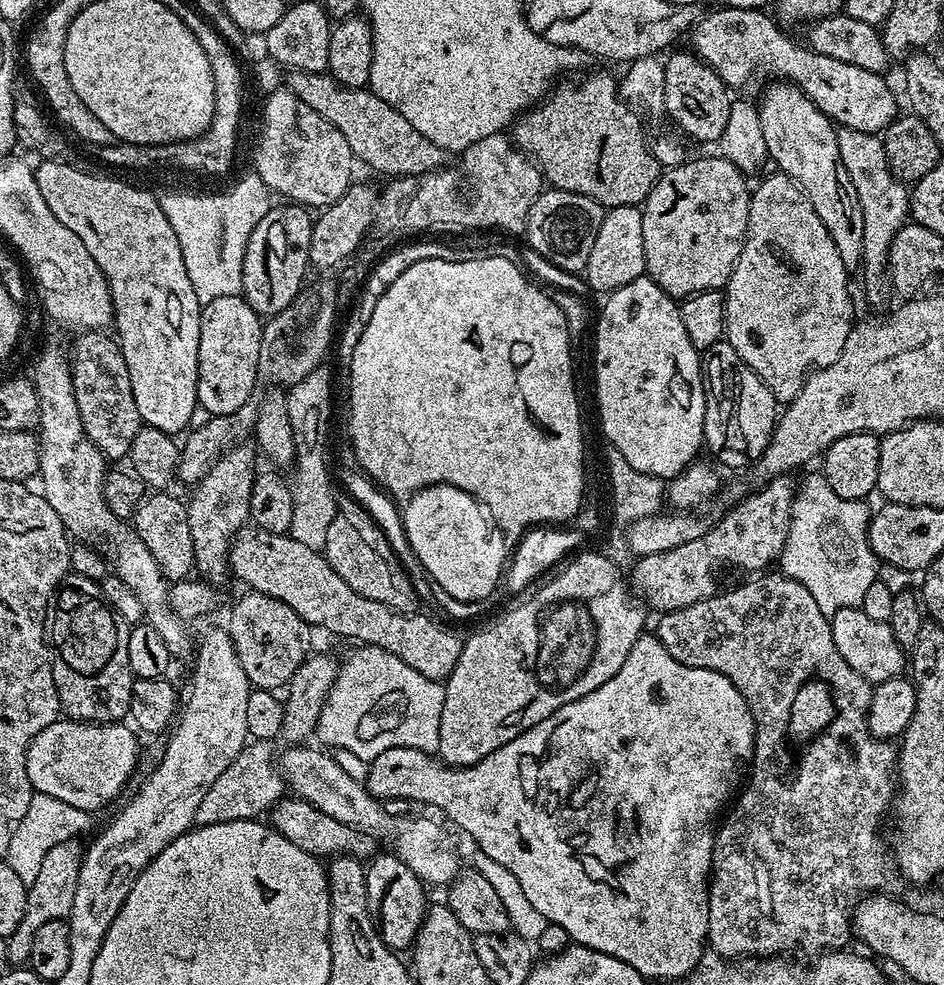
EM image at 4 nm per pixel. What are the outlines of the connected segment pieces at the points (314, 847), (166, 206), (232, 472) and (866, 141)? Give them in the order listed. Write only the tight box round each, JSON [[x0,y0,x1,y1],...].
[[270,794,377,862],[158,170,274,306],[187,446,258,582],[836,127,910,304]]

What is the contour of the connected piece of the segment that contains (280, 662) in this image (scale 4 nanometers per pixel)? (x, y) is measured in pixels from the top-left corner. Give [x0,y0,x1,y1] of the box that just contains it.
[226,592,313,690]

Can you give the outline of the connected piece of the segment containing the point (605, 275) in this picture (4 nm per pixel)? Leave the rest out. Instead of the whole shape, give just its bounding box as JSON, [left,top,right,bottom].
[583,206,645,294]

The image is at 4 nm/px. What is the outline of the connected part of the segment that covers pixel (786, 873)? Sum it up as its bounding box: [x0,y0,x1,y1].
[654,570,898,958]

